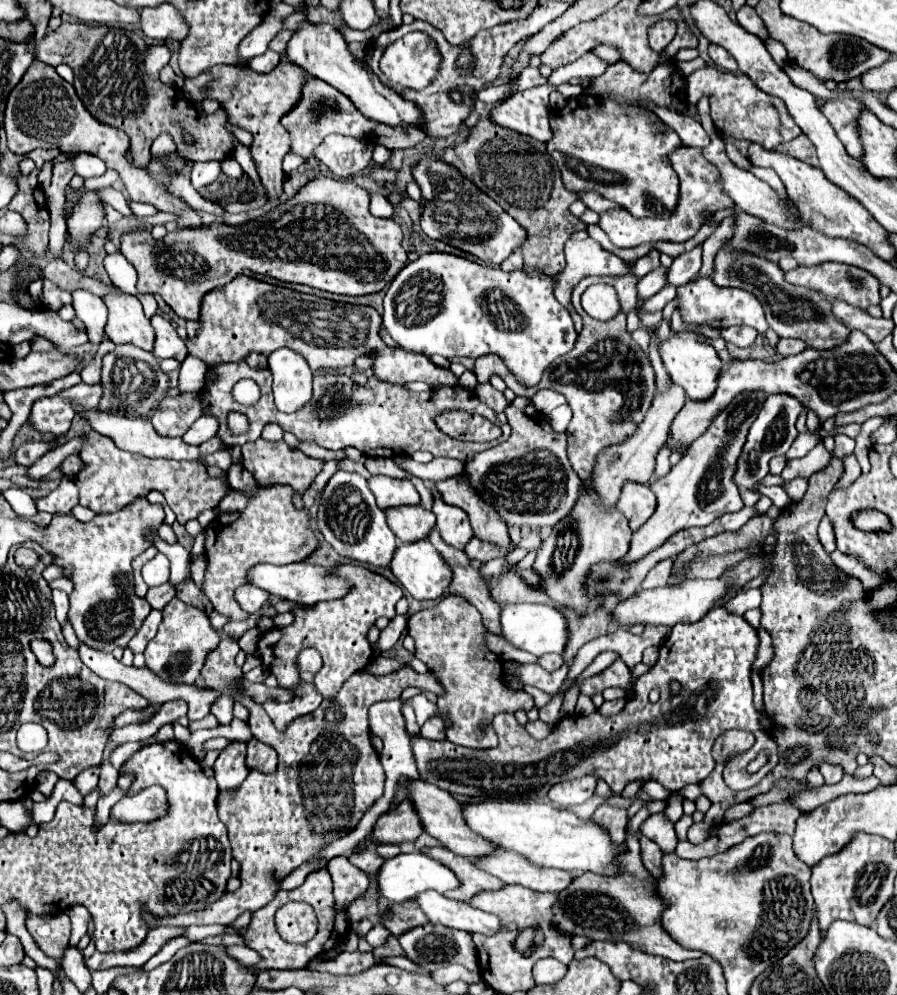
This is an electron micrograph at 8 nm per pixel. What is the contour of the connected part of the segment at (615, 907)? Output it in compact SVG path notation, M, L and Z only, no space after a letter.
M628 832L628 840L624 844L628 848L628 856L624 856L624 864L628 864L628 872L624 876L596 876L592 872L580 874L572 888L566 888L558 894L558 902L554 908L554 924L568 934L584 934L592 940L608 940L608 942L628 942L632 948L640 948L642 952L684 962L692 958L704 956L700 950L688 950L680 946L664 928L662 928L662 914L666 910L666 902L658 896L656 880L650 872L646 872L640 860L640 846L638 838Z

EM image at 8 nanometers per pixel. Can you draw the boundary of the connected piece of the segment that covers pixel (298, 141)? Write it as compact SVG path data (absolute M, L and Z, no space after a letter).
M318 78L308 80L308 88L304 88L304 100L300 100L300 104L288 112L288 116L284 116L282 126L290 132L292 138L292 152L308 156L308 162L312 166L318 166L320 162L316 158L312 158L312 150L328 136L328 134L344 134L344 136L362 136L362 138L370 138L372 130L378 126L374 120L368 120L364 114L360 114L354 104L342 96L338 90L334 90L332 86L320 82Z

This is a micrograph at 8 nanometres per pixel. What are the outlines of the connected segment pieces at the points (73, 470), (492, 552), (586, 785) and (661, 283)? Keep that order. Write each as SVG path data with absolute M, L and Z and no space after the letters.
M68 456L62 464L60 464L60 472L64 474L64 476L76 476L80 470L82 470L82 460L80 460L80 456Z
M472 538L470 542L468 542L468 546L464 548L464 552L466 552L466 556L472 560L472 558L476 558L476 560L480 560L482 564L484 562L488 562L488 560L492 560L492 558L504 558L508 552L512 552L516 548L516 544L512 542L508 548L504 548L504 546L498 546L498 544L490 544L490 542L484 542L484 540L480 540L480 538Z
M584 776L578 780L564 780L564 782L558 782L550 788L548 798L558 808L570 808L570 806L586 802L594 794L594 786L596 786L594 776Z
M660 266L658 270L652 270L648 276L644 276L638 282L638 296L642 298L652 298L658 290L662 290L666 286L666 276L668 276L670 268Z

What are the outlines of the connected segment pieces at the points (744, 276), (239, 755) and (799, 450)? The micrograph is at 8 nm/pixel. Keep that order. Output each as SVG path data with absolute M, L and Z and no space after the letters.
M718 250L714 258L714 276L712 282L726 288L742 288L752 292L766 310L766 320L770 328L780 338L800 338L808 348L814 350L832 350L846 342L850 330L834 318L832 304L826 296L816 290L788 284L784 280L784 272L776 262L770 262L760 256L752 256L742 250Z
M232 742L228 748L222 750L218 760L214 762L214 778L218 780L220 792L232 792L240 788L240 784L248 776L248 768L244 764L246 744L244 742Z
M814 430L814 432L810 432L810 436L796 436L796 440L794 440L794 444L792 444L792 448L788 450L788 460L790 458L802 458L802 456L806 456L818 442L820 442L820 434L818 434L818 430Z

